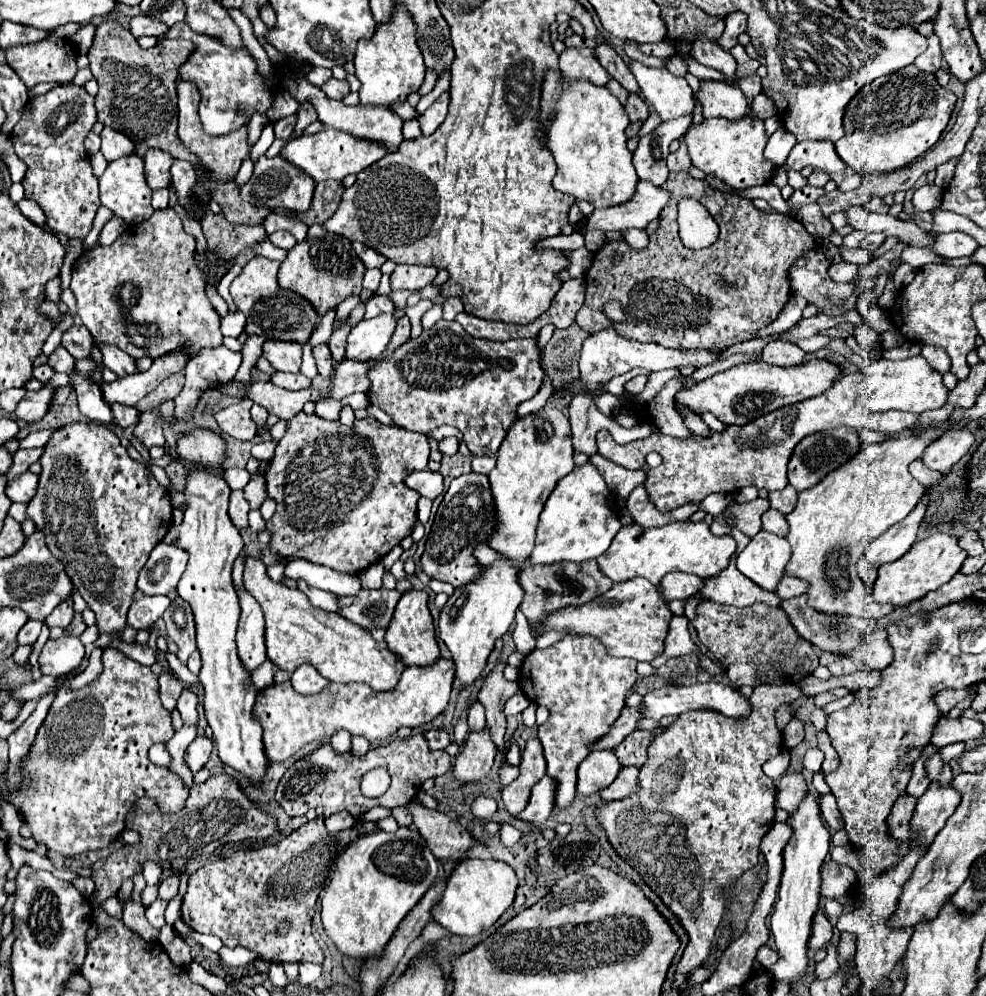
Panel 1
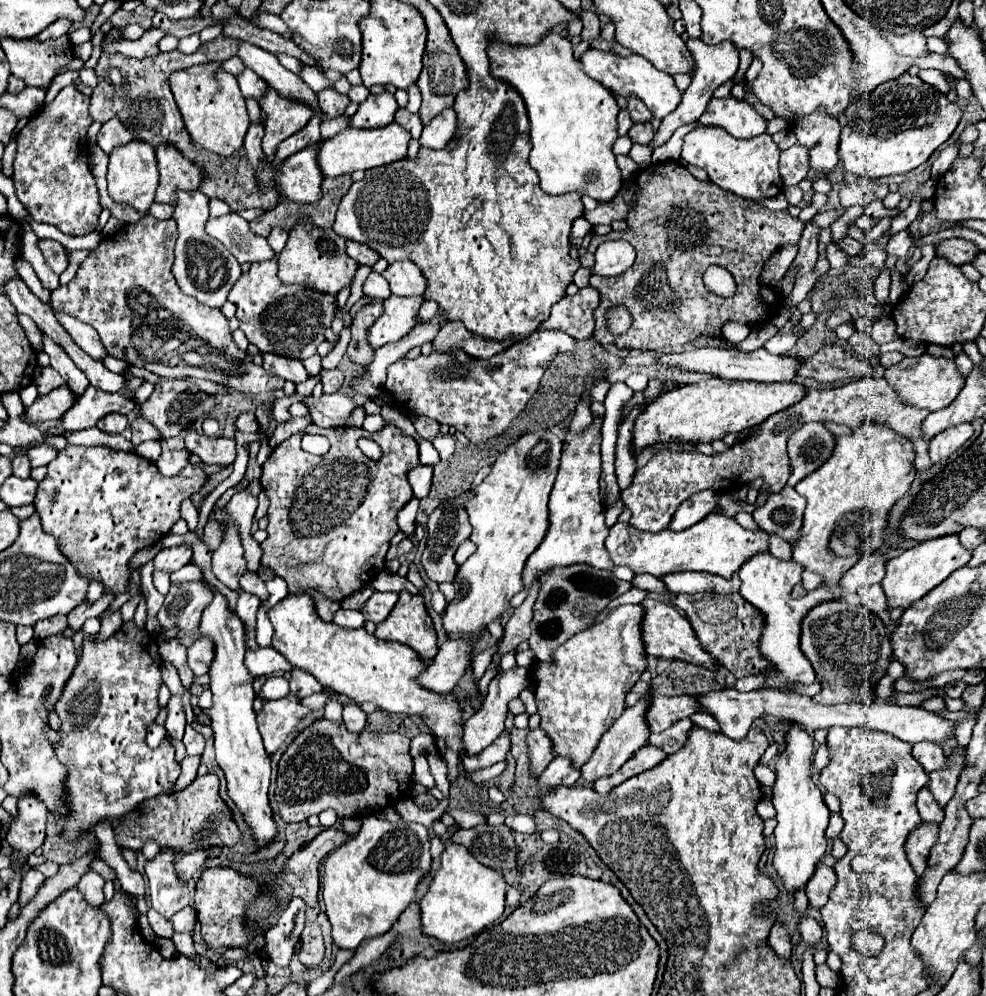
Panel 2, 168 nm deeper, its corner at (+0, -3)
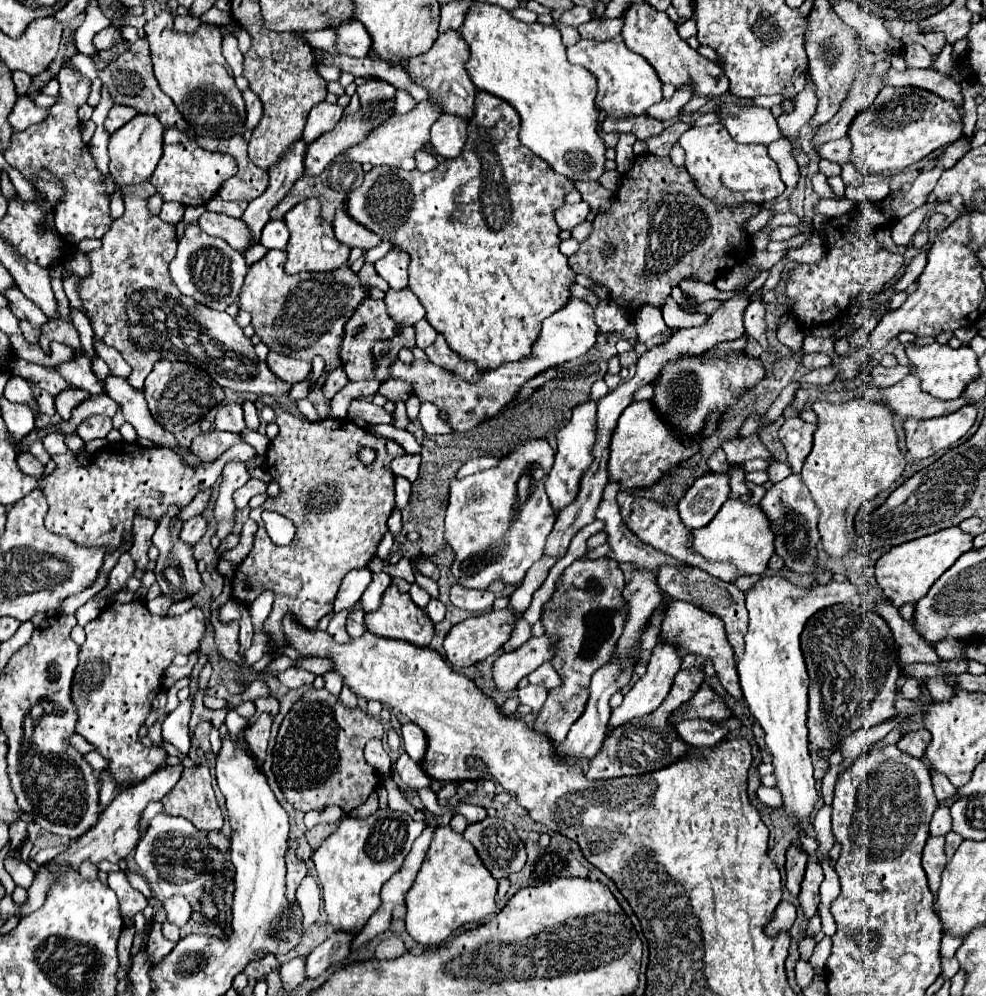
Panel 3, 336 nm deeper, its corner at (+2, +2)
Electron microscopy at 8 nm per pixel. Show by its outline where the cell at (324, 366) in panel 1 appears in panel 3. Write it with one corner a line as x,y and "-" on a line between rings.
339,365
339,367
327,377
327,383
323,385
323,395
325,395
327,399
333,399
333,395
335,395
337,391
341,391
347,383
349,383
349,379
347,379
343,367

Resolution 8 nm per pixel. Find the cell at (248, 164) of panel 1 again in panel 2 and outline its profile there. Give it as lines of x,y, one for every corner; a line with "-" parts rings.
245,68
245,70
237,76
237,80
239,80
241,92
243,92
245,96
253,96
255,100
259,100
261,94
265,94
265,90
267,90
267,82
265,82
263,78
259,78
259,76
257,76
253,70
249,70
249,68

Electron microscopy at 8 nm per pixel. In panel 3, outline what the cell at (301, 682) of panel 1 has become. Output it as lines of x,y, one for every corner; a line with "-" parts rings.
287,669
279,675
279,681
283,685
287,685
289,689
299,689
299,687
313,687
313,681
315,681
315,675
309,673
309,671
303,671
303,669

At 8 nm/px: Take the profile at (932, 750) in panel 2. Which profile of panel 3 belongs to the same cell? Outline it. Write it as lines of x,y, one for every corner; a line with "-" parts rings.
917,729
917,731
909,731
901,737
901,741
897,743
897,747
917,759
923,759
927,743
931,741
931,733
927,729

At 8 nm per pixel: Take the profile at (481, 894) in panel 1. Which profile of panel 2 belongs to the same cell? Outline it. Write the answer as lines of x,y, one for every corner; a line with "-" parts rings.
435,822
433,826
435,834
443,840
445,850
441,854
441,866
433,874
433,880
427,888
427,894
421,898
421,930
427,936
437,938
445,944
455,944
461,940
467,940
471,936
477,936
481,930
485,930
489,924
497,922
505,910
505,880
503,874
497,870
485,868
479,864
465,846
451,844
447,832
447,826
441,822

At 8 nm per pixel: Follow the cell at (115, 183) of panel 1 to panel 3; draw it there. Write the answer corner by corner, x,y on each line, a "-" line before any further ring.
135,115
127,125
115,131
109,139
109,171
111,179
121,193
123,187
131,183
145,183
149,181
151,173
155,171
161,159
161,145
163,145
163,125
155,115

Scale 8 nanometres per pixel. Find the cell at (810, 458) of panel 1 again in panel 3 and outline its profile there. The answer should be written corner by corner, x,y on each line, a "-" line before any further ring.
789,417
779,429
779,439
787,449
787,461
793,473
801,473
805,457
811,453
813,447
813,433
815,425
805,423
799,417

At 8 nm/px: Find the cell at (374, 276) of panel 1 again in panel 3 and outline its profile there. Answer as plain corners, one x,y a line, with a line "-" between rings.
309,375
305,381
299,381
299,383
295,383
295,385
291,387
291,391
289,391
289,397
291,397
293,401
307,397
307,393
309,393
309,381
311,381
311,375

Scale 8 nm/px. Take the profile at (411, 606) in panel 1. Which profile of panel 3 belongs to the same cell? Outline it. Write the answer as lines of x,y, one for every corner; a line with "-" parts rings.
393,583
383,595
383,605
365,615
365,627
379,637
403,639
419,647
427,647
435,635
427,611
417,607
409,593
399,593

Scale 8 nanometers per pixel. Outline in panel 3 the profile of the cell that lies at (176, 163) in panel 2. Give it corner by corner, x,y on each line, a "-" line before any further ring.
171,127
163,135
163,155
149,183
157,189
159,195
163,195
165,201
177,201
181,205
205,205
219,191
221,183
233,177
235,173
237,165
231,155
205,151
181,129

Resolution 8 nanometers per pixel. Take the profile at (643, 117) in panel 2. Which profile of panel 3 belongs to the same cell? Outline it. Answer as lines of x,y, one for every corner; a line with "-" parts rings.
647,113
639,117
623,117
623,119
611,119
607,117
603,121
603,131
619,131
619,133
633,133
637,139
647,139
651,135
657,135
663,131
663,123
657,119
651,119

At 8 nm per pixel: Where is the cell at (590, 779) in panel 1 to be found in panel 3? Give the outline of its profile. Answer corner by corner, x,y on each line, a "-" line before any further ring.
659,643
653,649
653,653
651,653
651,661
647,665
647,673
633,685
633,689
629,693
625,693
623,703
617,709
611,711
609,733
613,731
613,727
619,727
623,723
629,723
633,717
641,717
641,715
647,715
647,713
655,711
663,703
663,699
669,695
669,691
673,687
673,679
675,679
679,667
681,667
681,655
679,655
679,651
673,645

